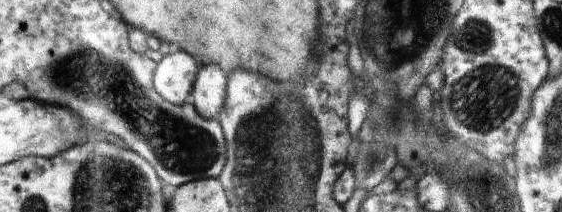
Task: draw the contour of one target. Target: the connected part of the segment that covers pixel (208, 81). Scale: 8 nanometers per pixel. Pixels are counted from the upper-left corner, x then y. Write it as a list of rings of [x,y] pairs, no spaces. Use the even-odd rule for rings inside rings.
[[[209,63],[197,71],[197,83],[193,83],[193,105],[201,115],[213,117],[225,99],[225,73],[215,65]]]

